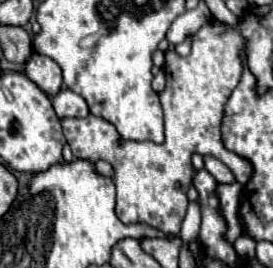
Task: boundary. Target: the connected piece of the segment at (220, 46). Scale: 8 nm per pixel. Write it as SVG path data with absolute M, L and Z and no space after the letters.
M210 20L194 34L192 50L188 56L166 56L166 88L164 92L160 92L166 132L166 140L162 144L120 144L116 128L94 114L88 114L86 118L60 118L64 136L72 148L74 158L84 158L92 162L106 160L112 164L116 184L116 216L124 224L144 222L166 234L180 234L180 226L188 206L186 190L194 176L194 168L190 162L194 152L216 156L232 170L238 182L248 182L252 174L250 162L226 150L222 146L220 134L224 106L232 90L238 86L240 74L244 72L242 52L246 52L246 42L240 30L230 24L224 24L224 30L220 30L220 22Z

